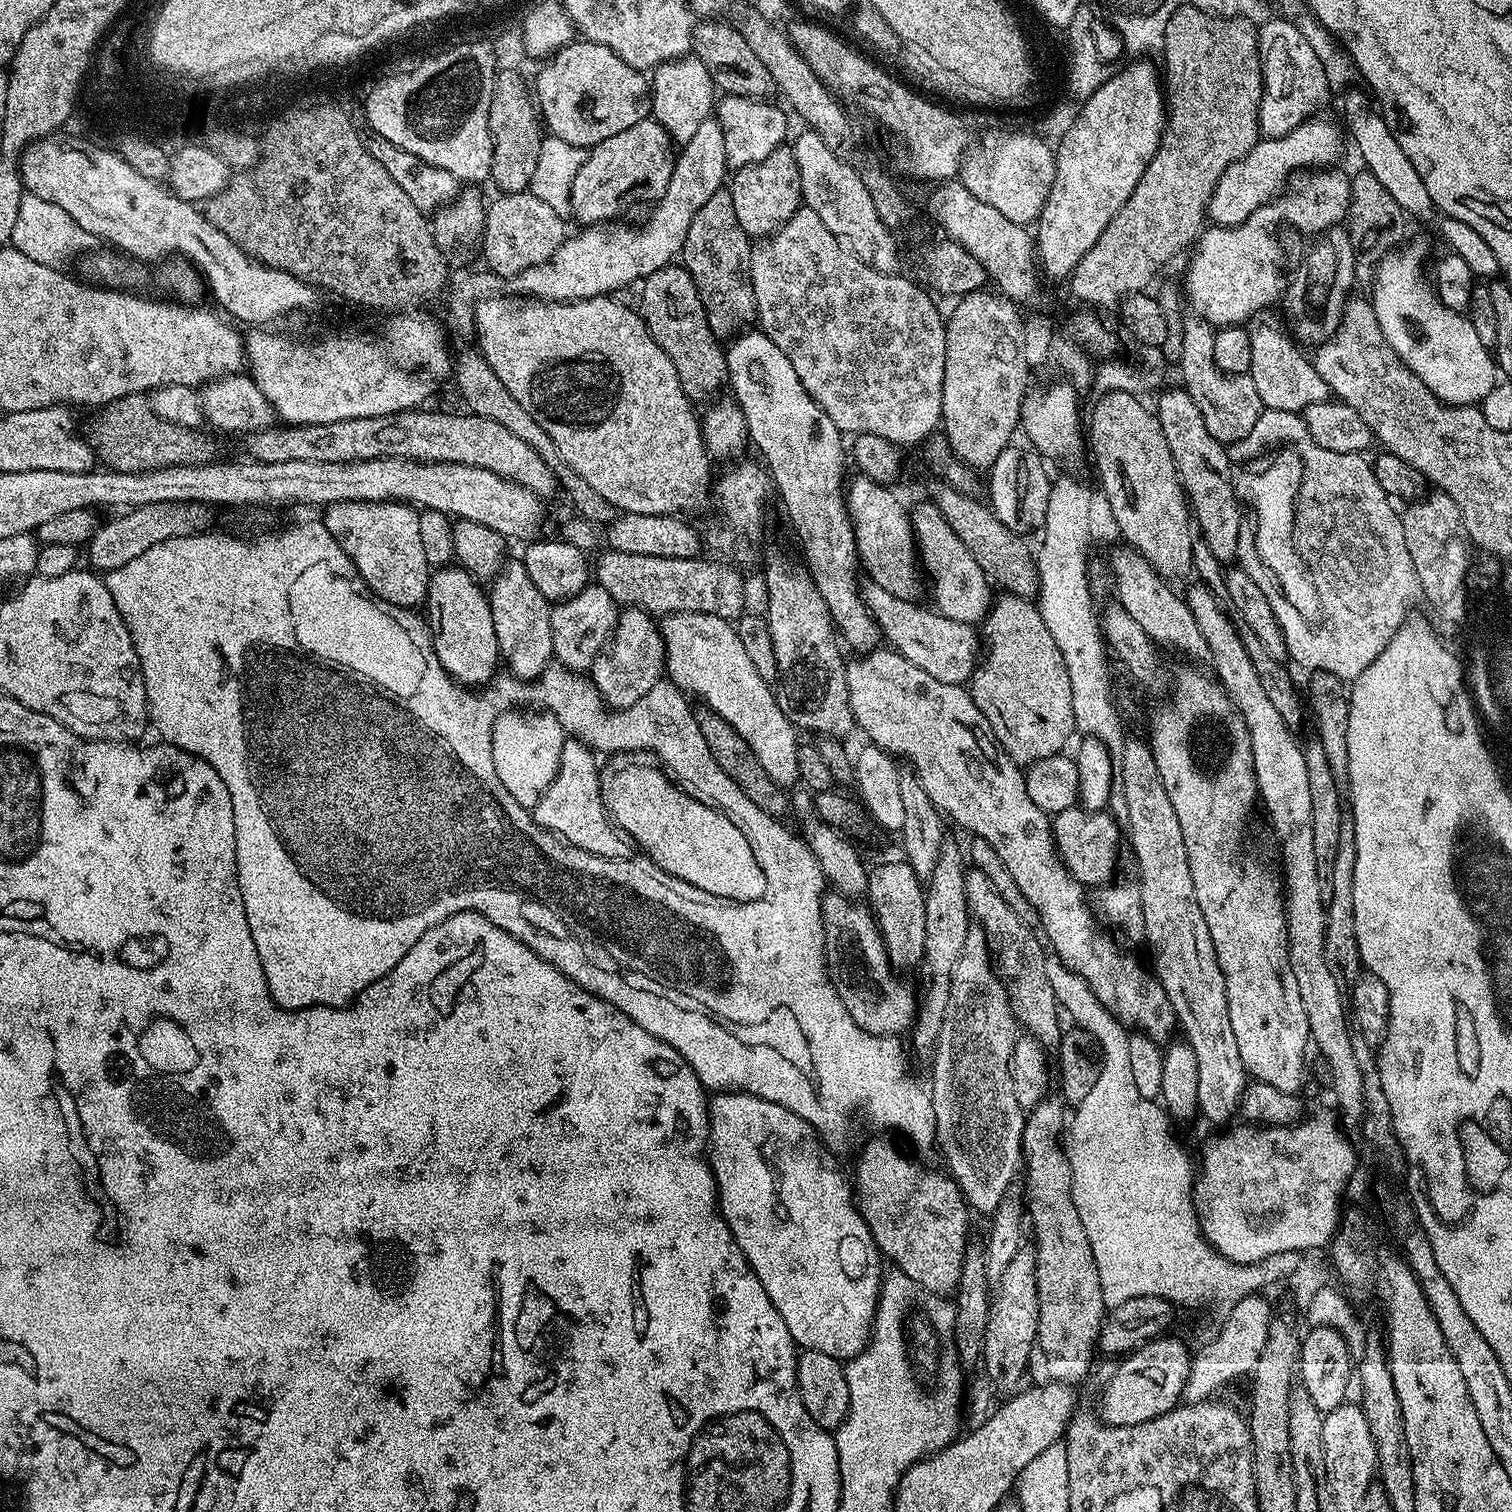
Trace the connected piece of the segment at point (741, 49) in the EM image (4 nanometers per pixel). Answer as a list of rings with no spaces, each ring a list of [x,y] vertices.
[[[700,22],[693,27],[692,52],[696,59],[706,66],[706,70],[710,70],[710,78],[717,89],[732,96],[771,97],[774,85],[770,78],[770,70],[762,66],[762,61],[756,57],[754,50],[750,50],[746,38],[742,38],[740,31],[731,23],[708,23],[712,22]]]

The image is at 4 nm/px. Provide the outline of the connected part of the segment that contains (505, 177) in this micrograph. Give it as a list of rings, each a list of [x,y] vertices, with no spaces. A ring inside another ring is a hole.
[[[501,67],[496,73],[494,94],[490,98],[488,129],[492,135],[491,183],[496,183],[496,192],[527,192],[530,178],[538,166],[538,150],[542,139],[542,120],[534,105],[530,84],[520,72]]]

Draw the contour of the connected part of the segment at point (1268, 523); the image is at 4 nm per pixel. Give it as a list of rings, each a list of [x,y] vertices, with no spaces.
[[[1288,446],[1288,456],[1280,458],[1264,476],[1250,476],[1246,480],[1235,481],[1237,497],[1247,507],[1249,504],[1256,515],[1256,555],[1268,567],[1271,579],[1284,590],[1291,589],[1294,582],[1293,574],[1288,571],[1288,555],[1291,554],[1288,551],[1288,540],[1291,537],[1288,532],[1288,496],[1298,494],[1303,473],[1302,458],[1295,448]]]

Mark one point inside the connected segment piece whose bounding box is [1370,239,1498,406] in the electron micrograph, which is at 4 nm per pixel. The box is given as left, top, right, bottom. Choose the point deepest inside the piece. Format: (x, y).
(1440, 345)

